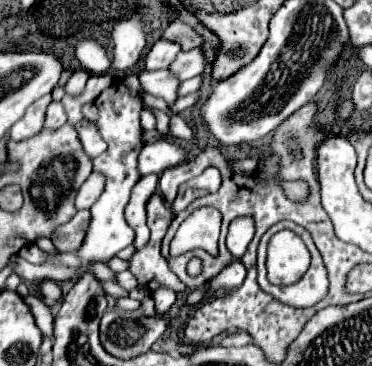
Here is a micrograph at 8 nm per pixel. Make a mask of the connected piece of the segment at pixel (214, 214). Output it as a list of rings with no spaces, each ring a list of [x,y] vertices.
[[[203,206],[193,210],[179,226],[175,238],[171,240],[171,256],[185,254],[195,248],[203,248],[217,256],[217,238],[221,228],[221,214],[215,208]]]

